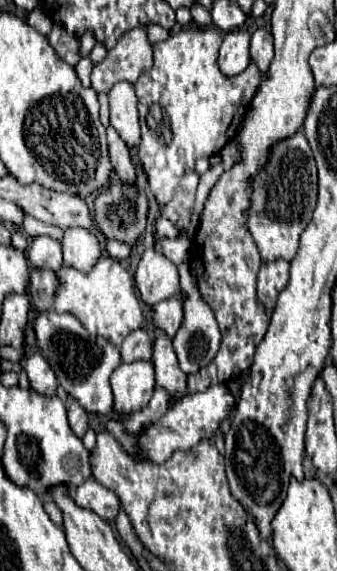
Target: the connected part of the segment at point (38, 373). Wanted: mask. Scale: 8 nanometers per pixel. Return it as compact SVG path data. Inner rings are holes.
M40 353L28 357L24 361L24 369L28 373L30 379L30 387L38 393L38 395L56 395L56 387L58 381L52 373L52 369L48 367L48 363L44 361L44 357Z

